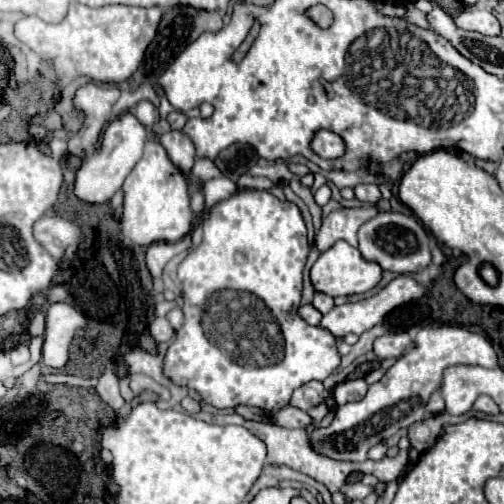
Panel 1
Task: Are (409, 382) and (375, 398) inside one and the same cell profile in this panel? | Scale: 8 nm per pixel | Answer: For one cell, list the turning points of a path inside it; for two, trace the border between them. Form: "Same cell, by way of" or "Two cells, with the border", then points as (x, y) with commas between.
Same cell, by way of (393, 399)

